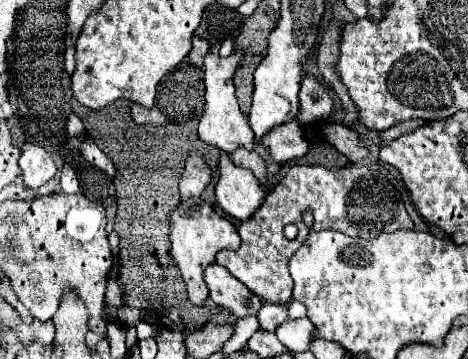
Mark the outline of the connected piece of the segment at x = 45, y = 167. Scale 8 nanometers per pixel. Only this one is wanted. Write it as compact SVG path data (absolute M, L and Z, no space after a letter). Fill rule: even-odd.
M24 144L20 154L20 168L24 174L26 188L40 188L56 176L52 154L38 144Z

